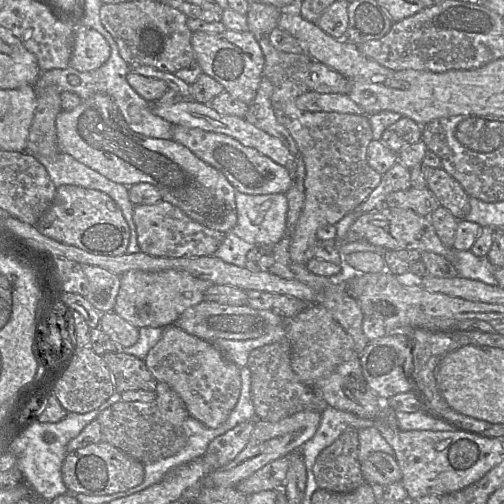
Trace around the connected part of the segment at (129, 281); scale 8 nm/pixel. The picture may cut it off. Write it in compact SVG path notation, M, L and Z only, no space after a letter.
M128 271L120 276L120 287L113 311L137 328L164 328L172 325L189 307L204 299L205 291L214 284L184 271Z

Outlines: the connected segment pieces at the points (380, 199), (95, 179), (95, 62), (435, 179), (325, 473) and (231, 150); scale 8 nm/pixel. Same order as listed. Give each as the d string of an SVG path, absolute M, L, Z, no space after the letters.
M396 163L382 175L379 185L353 212L367 213L379 209L384 206L384 201L390 193L407 190L410 187L410 170Z
M33 153L33 157L45 167L56 188L61 185L75 185L102 191L118 204L127 224L134 223L134 205L129 199L127 186L111 181L65 153L52 157Z
M78 25L74 35L70 67L79 72L93 71L105 64L110 54L110 46L99 32Z
M426 168L426 182L441 206L448 209L456 219L465 220L470 212L470 196L458 181L442 168Z
M348 428L319 453L313 465L318 489L349 493L365 483L358 461L358 446L358 430Z
M173 125L172 140L184 145L199 159L219 170L237 192L249 195L286 194L292 185L292 174L254 148L219 133Z

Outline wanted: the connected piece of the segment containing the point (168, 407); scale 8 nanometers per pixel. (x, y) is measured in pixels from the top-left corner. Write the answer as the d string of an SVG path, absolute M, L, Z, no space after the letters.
M164 382L156 386L156 398L152 402L119 401L102 411L96 418L101 427L102 442L109 443L129 454L143 464L156 462L179 453L187 445L183 423L189 416L186 406L179 395Z

